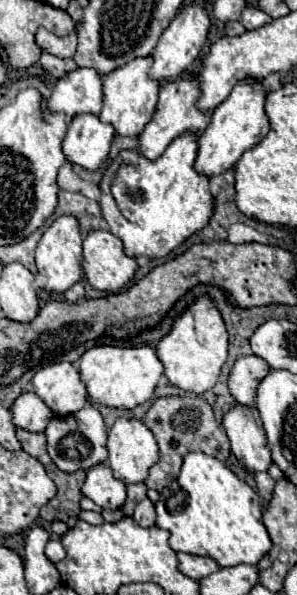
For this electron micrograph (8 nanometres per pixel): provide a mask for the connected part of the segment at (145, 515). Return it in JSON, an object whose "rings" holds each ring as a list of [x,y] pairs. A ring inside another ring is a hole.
{"rings":[[[148,498],[142,500],[142,502],[136,506],[136,510],[134,510],[134,514],[132,514],[132,520],[134,520],[138,526],[142,526],[142,528],[154,526],[154,520],[156,520],[154,504],[152,504]]]}

